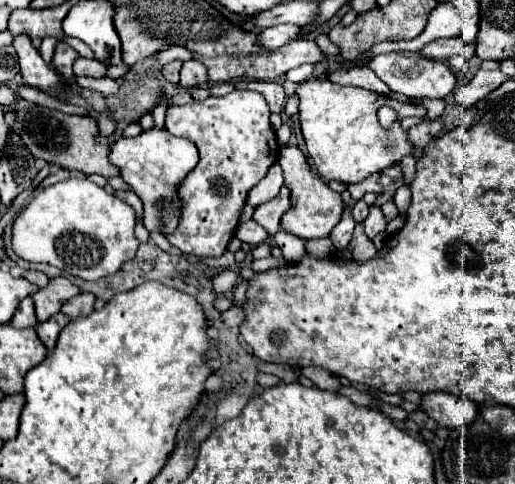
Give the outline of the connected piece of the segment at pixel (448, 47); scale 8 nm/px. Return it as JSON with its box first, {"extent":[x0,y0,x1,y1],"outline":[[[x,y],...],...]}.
{"extent":[420,37,474,61],"outline":[[[456,37],[456,39],[436,39],[428,45],[424,45],[420,49],[420,55],[428,57],[428,59],[440,59],[440,61],[446,61],[452,55],[462,55],[464,59],[472,59],[474,57],[474,45],[460,41],[460,37]]]}

